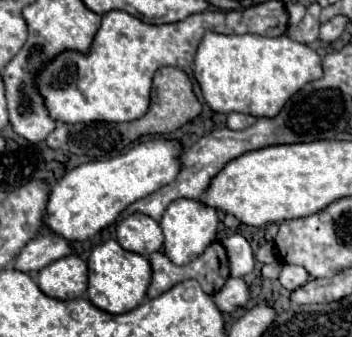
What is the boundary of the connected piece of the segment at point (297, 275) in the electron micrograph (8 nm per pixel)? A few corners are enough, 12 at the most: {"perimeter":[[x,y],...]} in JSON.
{"perimeter":[[283,265],[279,283],[287,291],[299,289],[309,273],[297,265]]}

